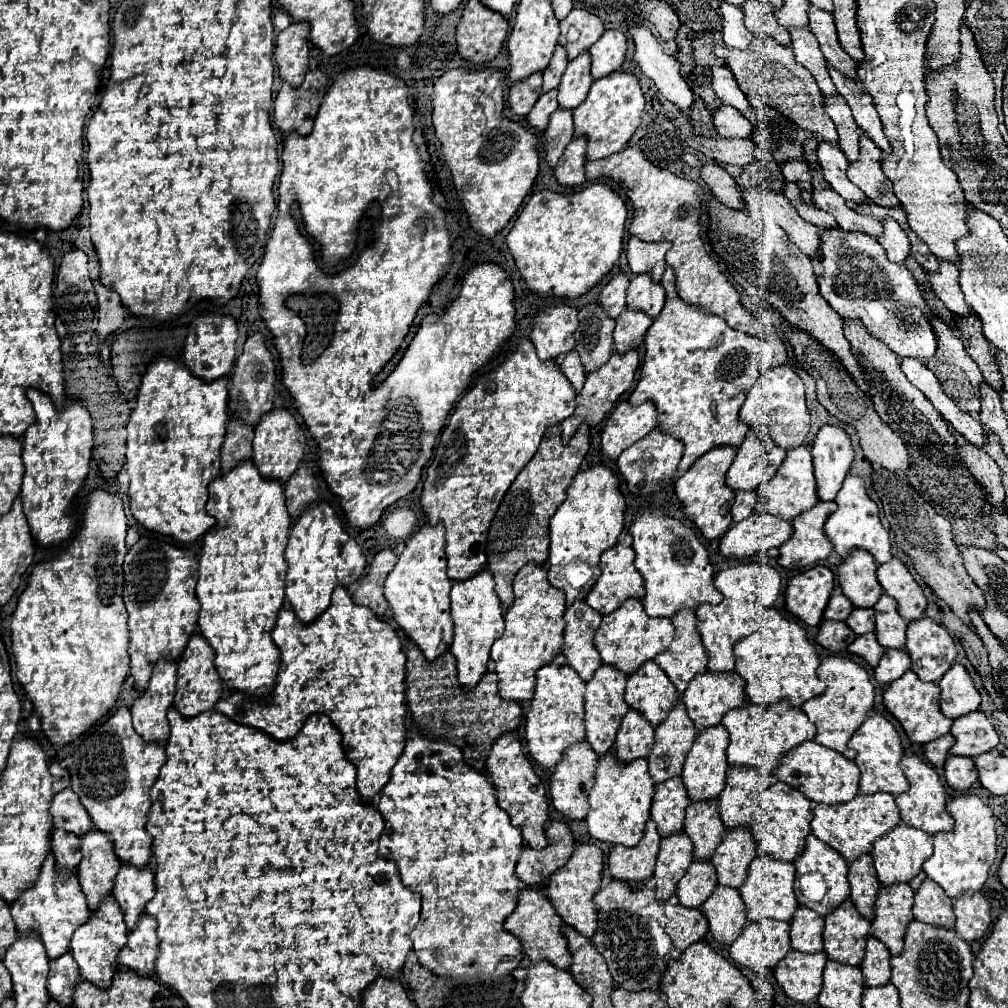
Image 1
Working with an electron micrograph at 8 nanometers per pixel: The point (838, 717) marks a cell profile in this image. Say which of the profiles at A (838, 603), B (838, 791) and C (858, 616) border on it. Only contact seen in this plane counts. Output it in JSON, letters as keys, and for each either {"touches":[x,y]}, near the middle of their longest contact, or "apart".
{"A":"apart","B":{"touches":[834,750]},"C":"apart"}

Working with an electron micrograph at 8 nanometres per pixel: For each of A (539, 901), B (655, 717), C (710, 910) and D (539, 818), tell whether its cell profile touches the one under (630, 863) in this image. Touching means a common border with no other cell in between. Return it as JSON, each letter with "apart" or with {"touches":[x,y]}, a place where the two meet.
{"A":"apart","B":"apart","C":"apart","D":"apart"}

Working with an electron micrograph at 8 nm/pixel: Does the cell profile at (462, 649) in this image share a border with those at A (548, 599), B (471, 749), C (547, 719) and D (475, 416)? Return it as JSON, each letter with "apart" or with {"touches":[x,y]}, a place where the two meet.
{"A":{"touches":[498,638]},"B":{"touches":[456,674]},"C":"apart","D":{"touches":[469,577]}}

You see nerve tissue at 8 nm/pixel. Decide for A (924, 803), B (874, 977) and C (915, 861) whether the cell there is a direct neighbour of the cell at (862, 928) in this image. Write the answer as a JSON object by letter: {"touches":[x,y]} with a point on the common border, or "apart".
{"A":"apart","B":{"touches":[864,950]},"C":"apart"}

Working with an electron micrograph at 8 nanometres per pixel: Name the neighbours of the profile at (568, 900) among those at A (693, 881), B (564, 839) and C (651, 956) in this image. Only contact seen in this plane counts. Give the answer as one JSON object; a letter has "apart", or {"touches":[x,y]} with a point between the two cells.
{"A":"apart","B":{"touches":[562,866]},"C":{"touches":[597,910]}}

